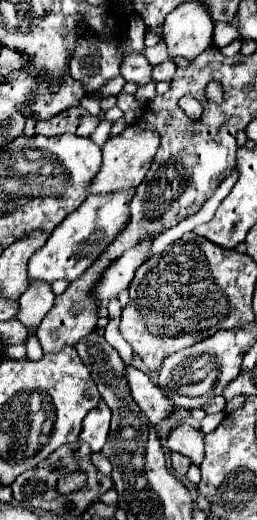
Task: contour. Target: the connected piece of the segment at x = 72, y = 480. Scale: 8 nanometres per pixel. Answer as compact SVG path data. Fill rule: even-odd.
M73 471L73 473L67 473L65 477L61 477L57 481L57 493L75 493L79 489L83 489L87 483L87 473L85 471Z

